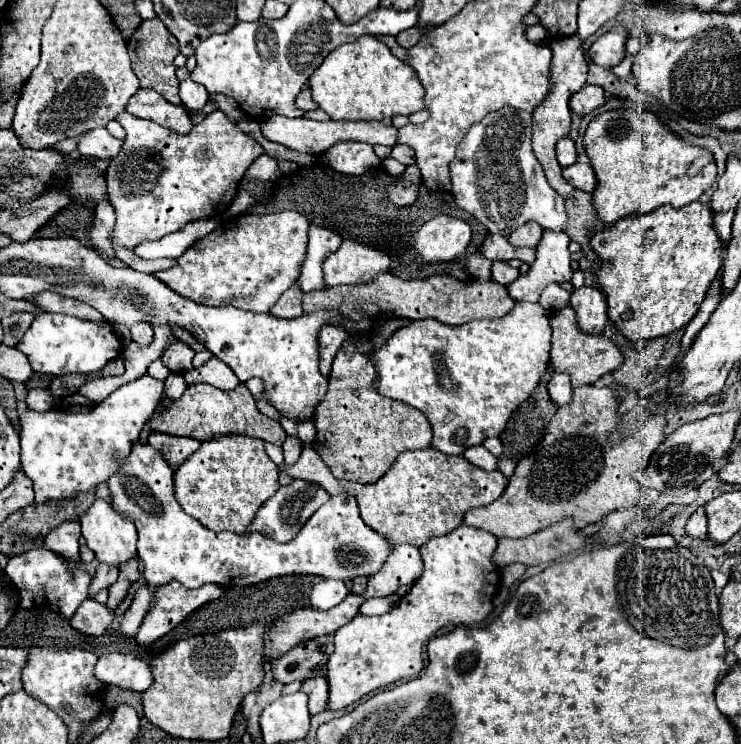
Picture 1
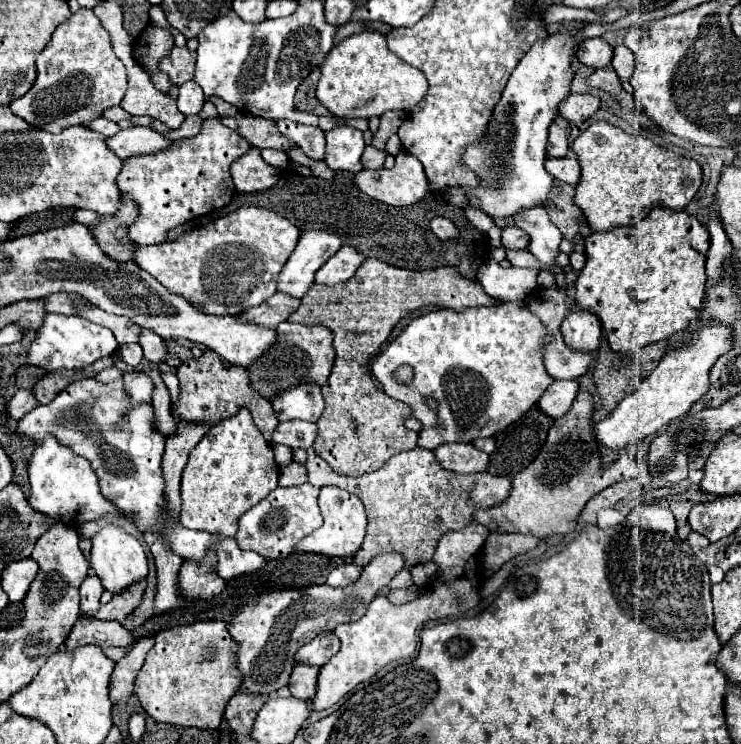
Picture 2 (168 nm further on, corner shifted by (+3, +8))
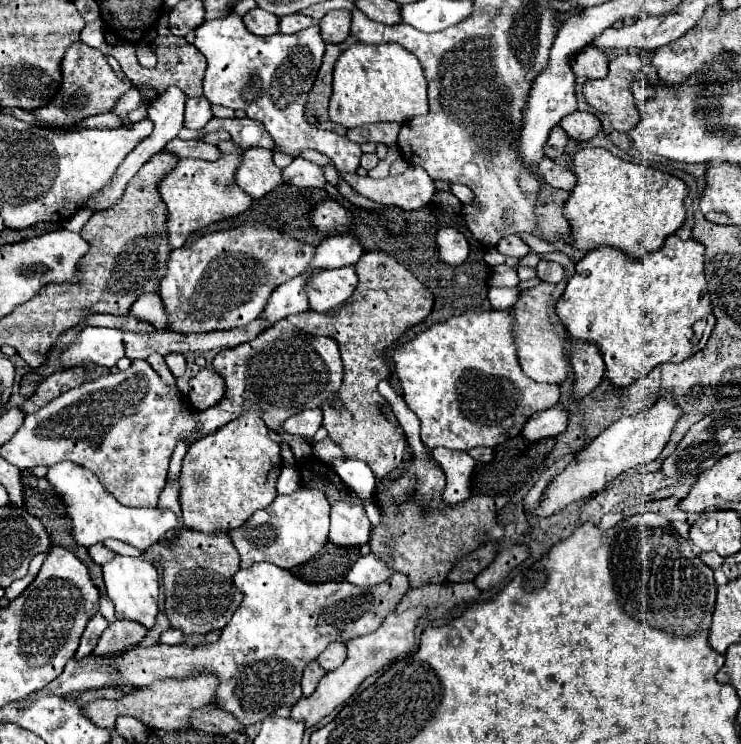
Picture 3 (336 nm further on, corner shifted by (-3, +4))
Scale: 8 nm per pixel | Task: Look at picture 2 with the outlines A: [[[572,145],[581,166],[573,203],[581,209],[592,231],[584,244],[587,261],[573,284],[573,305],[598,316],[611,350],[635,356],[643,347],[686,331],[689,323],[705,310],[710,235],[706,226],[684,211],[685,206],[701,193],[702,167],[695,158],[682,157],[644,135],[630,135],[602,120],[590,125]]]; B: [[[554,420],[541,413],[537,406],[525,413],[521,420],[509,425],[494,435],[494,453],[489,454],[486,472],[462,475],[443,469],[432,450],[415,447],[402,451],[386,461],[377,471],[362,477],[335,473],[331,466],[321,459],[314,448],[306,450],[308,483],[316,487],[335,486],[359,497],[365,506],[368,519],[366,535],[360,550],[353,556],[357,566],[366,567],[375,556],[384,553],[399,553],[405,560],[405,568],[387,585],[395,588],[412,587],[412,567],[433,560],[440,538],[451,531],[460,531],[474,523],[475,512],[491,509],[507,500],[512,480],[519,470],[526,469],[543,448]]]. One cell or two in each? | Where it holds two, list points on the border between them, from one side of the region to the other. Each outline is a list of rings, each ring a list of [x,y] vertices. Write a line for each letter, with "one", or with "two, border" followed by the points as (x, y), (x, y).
A: two, border (683, 210), (655, 207), (638, 223), (633, 225), (615, 226), (608, 230), (592, 232)
B: two, border (486, 472), (506, 476), (511, 480)

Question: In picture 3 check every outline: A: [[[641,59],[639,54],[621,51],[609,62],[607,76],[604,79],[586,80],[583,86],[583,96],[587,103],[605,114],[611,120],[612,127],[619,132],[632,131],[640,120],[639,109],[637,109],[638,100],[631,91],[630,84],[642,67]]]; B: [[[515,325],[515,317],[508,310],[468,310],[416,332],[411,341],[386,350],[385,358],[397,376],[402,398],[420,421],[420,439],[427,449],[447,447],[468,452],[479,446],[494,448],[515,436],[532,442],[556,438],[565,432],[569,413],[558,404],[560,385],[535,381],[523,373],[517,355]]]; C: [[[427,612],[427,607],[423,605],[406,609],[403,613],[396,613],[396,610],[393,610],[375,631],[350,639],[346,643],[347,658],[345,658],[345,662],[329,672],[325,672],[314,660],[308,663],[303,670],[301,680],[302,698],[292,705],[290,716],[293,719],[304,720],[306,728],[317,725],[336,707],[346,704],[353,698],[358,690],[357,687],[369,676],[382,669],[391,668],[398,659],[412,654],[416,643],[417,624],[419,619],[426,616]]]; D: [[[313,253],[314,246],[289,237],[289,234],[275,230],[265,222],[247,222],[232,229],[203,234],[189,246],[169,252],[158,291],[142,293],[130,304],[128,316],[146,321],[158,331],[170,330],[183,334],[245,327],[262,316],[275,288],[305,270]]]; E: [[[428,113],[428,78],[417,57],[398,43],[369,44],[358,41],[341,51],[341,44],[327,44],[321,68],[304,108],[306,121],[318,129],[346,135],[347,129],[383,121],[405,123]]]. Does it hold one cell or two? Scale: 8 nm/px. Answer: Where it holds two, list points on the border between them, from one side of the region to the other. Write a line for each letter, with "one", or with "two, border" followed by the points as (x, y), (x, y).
A: one
B: two, border (557, 404), (537, 411), (522, 426), (520, 435)
C: two, border (326, 672), (318, 681), (312, 693), (302, 697)
D: two, border (158, 291), (169, 318), (170, 329)
E: two, border (342, 52), (332, 68), (327, 115), (334, 122), (347, 128)

